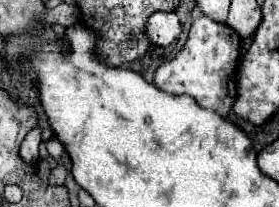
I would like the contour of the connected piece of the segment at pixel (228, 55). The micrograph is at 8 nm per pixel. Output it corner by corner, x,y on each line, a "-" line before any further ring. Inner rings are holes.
198,17
190,27
190,39
186,41
184,49
172,61
156,69
154,85
164,93
186,93
194,97
200,107
226,117
236,97
234,73
238,55
240,55
238,33
234,33
228,25
212,21
210,17

